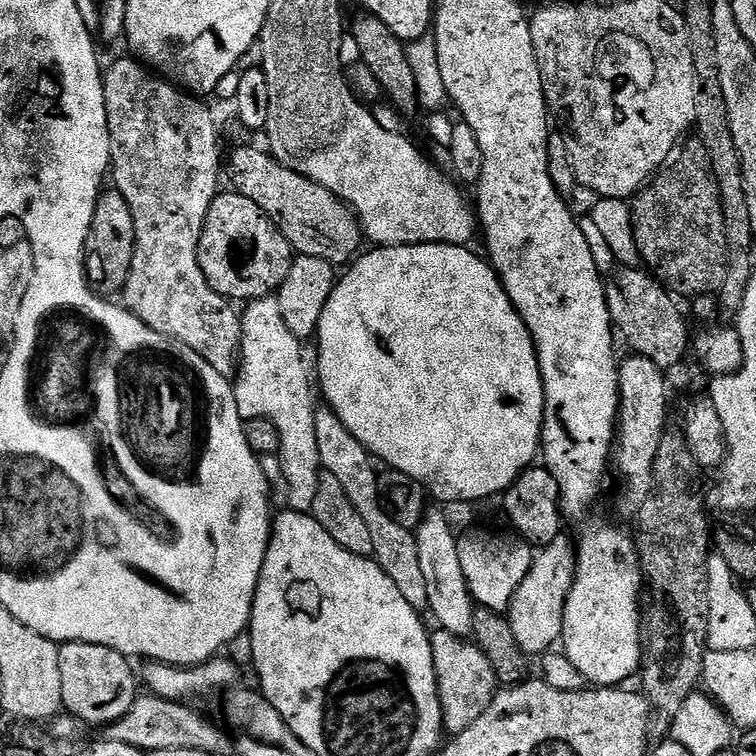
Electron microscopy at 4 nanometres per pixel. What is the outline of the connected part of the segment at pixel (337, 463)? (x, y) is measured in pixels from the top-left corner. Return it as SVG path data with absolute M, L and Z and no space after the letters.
M327 406L317 407L314 414L314 438L318 438L321 469L327 475L338 478L342 490L346 490L346 498L354 502L354 510L362 514L362 519L370 530L376 565L388 575L394 586L398 586L402 598L406 598L410 606L417 610L427 609L426 577L422 574L422 565L418 560L416 533L406 526L398 526L398 522L394 522L394 518L390 518L382 506L378 494L378 468L373 457L364 449L362 442L358 442L358 438L354 438L354 434L342 426L342 418L338 418L338 414L334 414Z

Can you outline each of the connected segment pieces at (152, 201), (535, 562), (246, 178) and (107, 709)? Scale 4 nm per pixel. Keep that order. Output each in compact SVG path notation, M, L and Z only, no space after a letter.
M135 58L128 60L116 60L112 65L107 65L103 73L104 78L104 97L106 98L106 122L108 123L108 133L110 134L110 154L112 163L110 165L110 180L114 183L115 191L122 194L126 200L126 206L130 208L130 214L133 215L134 230L136 231L136 245L134 246L134 258L130 262L130 274L124 283L122 293L123 307L129 312L133 312L136 317L150 330L156 330L158 334L166 334L171 340L182 342L190 346L197 354L202 354L218 374L231 377L237 371L238 361L240 359L240 321L242 319L239 311L235 312L233 301L228 300L222 294L218 294L206 282L206 274L202 274L202 266L198 266L198 242L202 238L202 226L206 222L206 214L210 210L210 202L218 194L221 187L220 176L222 180L222 156L220 160L220 136L216 133L216 120L212 117L212 112L207 108L203 99L197 98L179 88L175 84L153 74L145 65L141 64Z
M560 535L554 538L552 544L547 544L533 555L532 565L522 578L522 586L514 594L511 605L506 613L508 620L514 630L514 638L518 638L518 646L529 654L543 654L553 647L552 644L561 639L564 635L564 611L566 610L566 598L572 589L572 583L576 580L576 549L573 541L567 540L567 535Z
M263 147L260 148L236 148L229 160L227 157L226 176L232 179L231 187L250 198L250 202L274 222L286 242L290 242L293 253L322 258L334 266L347 265L361 251L362 233L356 213L330 194L330 190L283 168Z
M69 640L60 644L58 675L62 677L63 711L76 717L81 725L107 726L134 706L138 695L138 676L132 673L129 657L101 644Z

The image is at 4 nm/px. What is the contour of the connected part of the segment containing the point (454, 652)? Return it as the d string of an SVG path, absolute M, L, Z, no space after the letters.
M443 630L433 631L430 639L436 667L436 684L440 688L444 730L449 737L460 736L462 730L470 730L470 726L474 726L474 722L486 714L486 706L490 706L497 694L498 681L494 666L490 666L490 658L486 658L486 654L482 654L482 650L471 639Z

